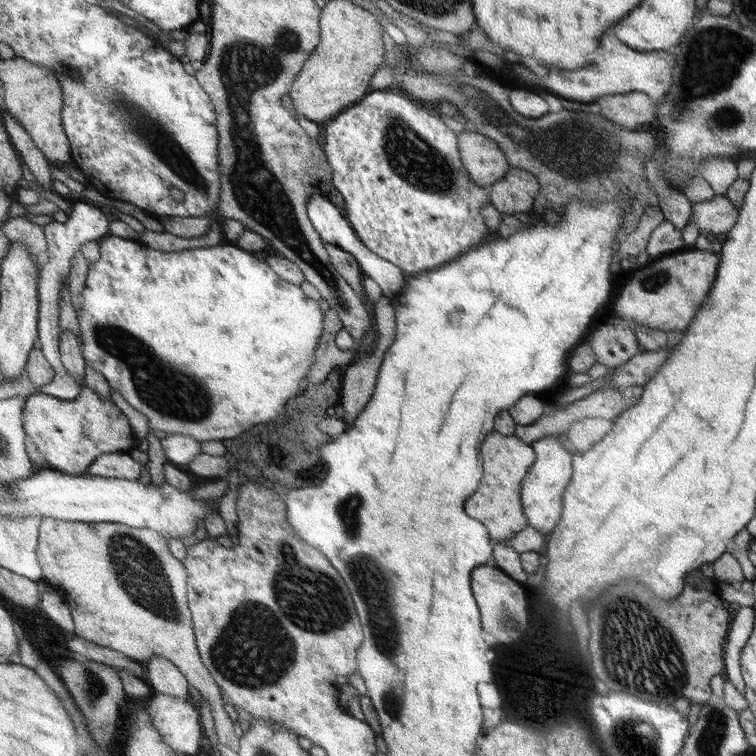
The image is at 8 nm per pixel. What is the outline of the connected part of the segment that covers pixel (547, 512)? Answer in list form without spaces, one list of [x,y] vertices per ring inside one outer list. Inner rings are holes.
[[[554,435],[540,438],[532,444],[532,448],[535,449],[536,460],[523,480],[523,508],[529,525],[548,536],[563,518],[563,496],[568,484],[571,483],[572,456],[568,454],[566,447]]]

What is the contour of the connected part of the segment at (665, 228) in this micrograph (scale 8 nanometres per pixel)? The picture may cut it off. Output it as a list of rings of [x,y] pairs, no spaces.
[[[668,220],[662,221],[662,224],[652,231],[646,252],[649,260],[658,260],[670,254],[685,250],[685,242],[682,239],[682,231],[678,230],[674,224]]]

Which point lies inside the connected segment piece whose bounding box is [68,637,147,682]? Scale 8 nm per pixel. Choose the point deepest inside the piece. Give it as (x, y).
(93, 652)

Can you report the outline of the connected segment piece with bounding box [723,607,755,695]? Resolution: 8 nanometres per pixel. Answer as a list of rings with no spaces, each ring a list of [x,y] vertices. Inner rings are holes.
[[[741,607],[730,626],[730,634],[728,634],[728,642],[724,652],[724,662],[726,662],[725,677],[732,682],[738,692],[744,695],[745,681],[740,666],[740,655],[742,648],[746,645],[748,638],[752,635],[755,622],[755,613],[753,608]]]

